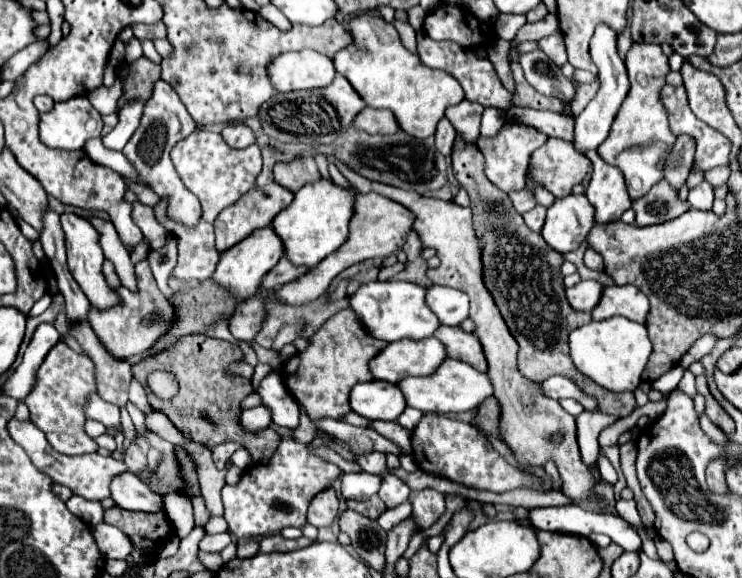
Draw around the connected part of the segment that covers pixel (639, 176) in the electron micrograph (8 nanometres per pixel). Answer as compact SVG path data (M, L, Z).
M633 44L625 56L625 66L629 72L631 90L613 120L609 138L597 148L597 152L607 164L623 172L629 196L631 200L637 200L663 178L661 170L665 158L675 144L675 136L671 134L667 124L667 112L659 98L665 76L669 72L669 64L659 44Z

